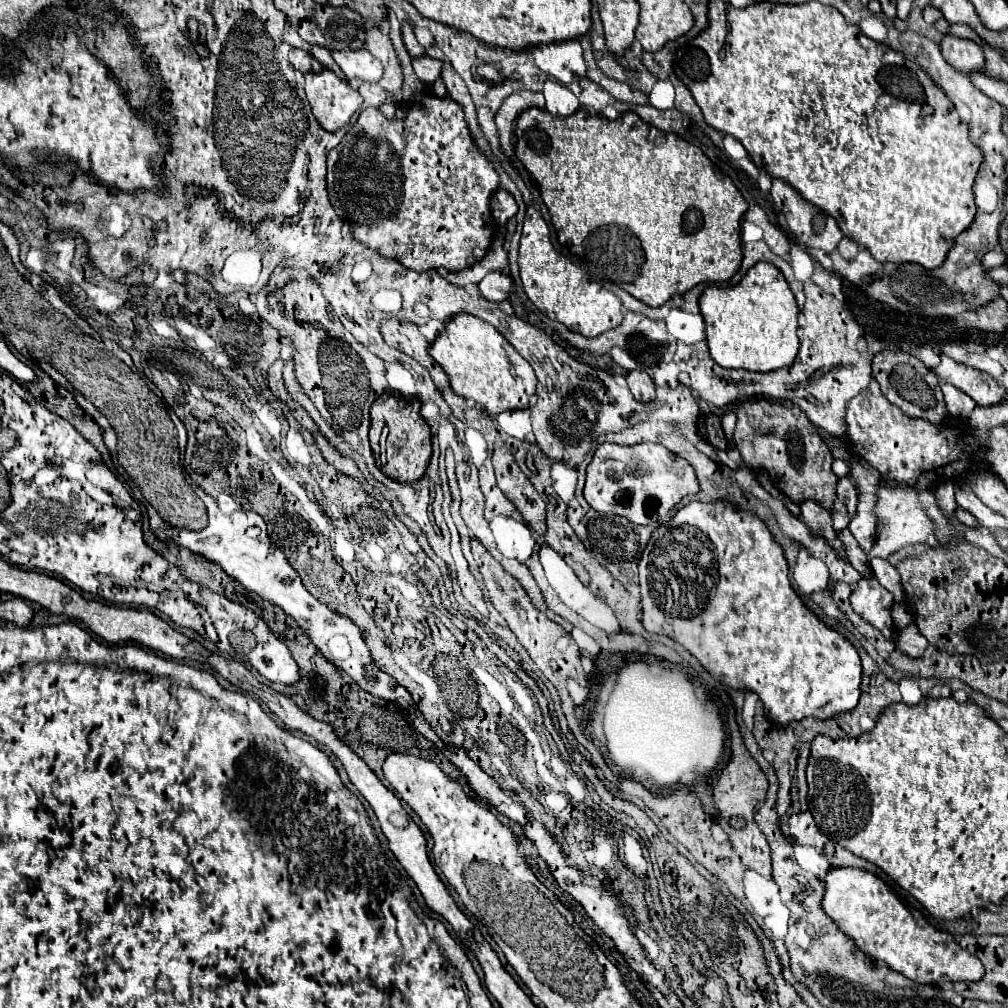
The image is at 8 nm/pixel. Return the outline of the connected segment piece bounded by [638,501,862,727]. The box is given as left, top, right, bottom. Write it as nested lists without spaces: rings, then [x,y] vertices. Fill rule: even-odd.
[[[722,501],[684,505],[670,521],[652,531],[638,573],[644,629],[680,643],[722,685],[754,691],[780,727],[806,717],[824,721],[856,709],[862,673],[858,651],[840,633],[828,629],[806,605],[802,611],[802,601],[790,587],[780,545],[750,511],[738,511]]]

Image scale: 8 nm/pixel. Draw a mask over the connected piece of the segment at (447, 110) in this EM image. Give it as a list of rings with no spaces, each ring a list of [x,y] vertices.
[[[422,93],[420,97],[410,103],[406,121],[398,121],[398,119],[388,121],[376,109],[366,109],[360,113],[354,127],[350,127],[348,133],[342,137],[342,141],[328,153],[328,195],[330,195],[334,211],[340,215],[342,221],[350,223],[354,239],[360,241],[364,247],[378,251],[386,259],[400,261],[404,267],[414,269],[414,271],[430,271],[430,269],[438,269],[438,267],[444,267],[448,271],[462,271],[464,267],[472,267],[474,263],[484,259],[484,255],[488,253],[488,249],[492,245],[492,237],[496,233],[496,223],[490,213],[490,197],[498,189],[498,175],[496,175],[494,167],[484,159],[484,155],[478,153],[478,149],[474,147],[470,131],[464,121],[462,107],[456,101],[452,101],[450,97],[438,99],[436,95],[430,95],[430,93]]]

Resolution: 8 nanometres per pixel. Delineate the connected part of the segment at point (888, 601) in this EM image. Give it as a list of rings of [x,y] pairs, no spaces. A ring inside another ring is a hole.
[[[874,577],[860,579],[850,595],[850,605],[862,619],[874,625],[886,639],[892,639],[894,625],[890,619],[890,609],[894,601],[892,595],[878,583],[878,579]]]

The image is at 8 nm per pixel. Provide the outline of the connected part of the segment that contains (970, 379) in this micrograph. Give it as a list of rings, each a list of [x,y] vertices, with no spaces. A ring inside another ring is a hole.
[[[940,355],[940,363],[932,367],[932,371],[942,383],[950,383],[956,389],[964,391],[978,405],[996,405],[1006,395],[1006,391],[990,375],[978,369],[966,367],[962,363],[956,363],[946,355]]]

